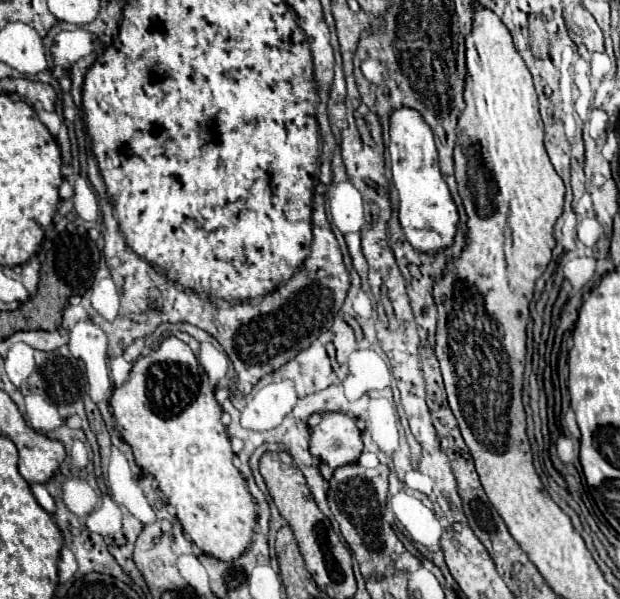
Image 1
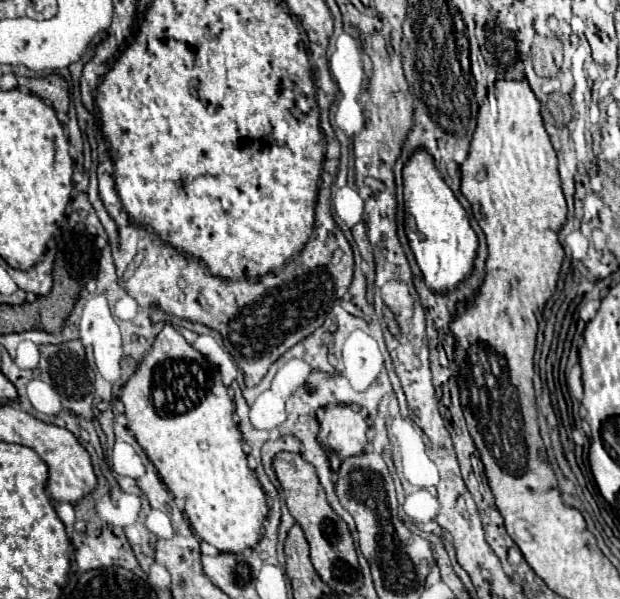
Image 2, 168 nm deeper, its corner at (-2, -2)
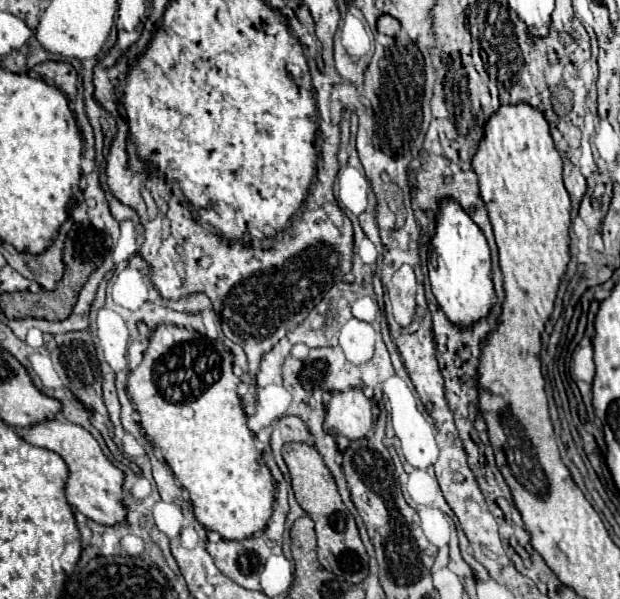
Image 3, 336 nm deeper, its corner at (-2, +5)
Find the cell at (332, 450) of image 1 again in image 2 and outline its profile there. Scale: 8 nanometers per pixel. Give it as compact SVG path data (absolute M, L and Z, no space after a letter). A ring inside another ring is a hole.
M333 406L327 408L325 420L321 422L321 430L317 442L325 448L335 450L341 460L349 456L357 456L367 446L367 424L363 416L349 406Z

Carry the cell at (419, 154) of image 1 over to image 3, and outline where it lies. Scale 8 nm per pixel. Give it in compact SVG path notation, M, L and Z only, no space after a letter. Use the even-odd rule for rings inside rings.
M443 199L439 205L437 229L435 237L431 239L427 263L433 295L449 321L453 321L453 325L459 329L473 327L495 307L497 295L491 281L491 255L487 239L453 199Z

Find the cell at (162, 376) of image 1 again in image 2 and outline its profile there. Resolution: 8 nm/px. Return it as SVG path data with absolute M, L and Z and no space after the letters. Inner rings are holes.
M165 324L151 350L139 362L135 374L123 386L119 400L125 406L129 430L135 434L139 446L145 450L171 494L185 502L183 512L189 518L193 532L203 542L213 544L219 552L237 554L245 548L253 548L261 538L261 526L269 510L255 472L247 468L241 432L233 422L235 406L221 382L217 366L189 346L171 324Z

